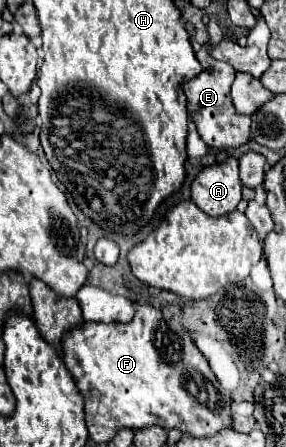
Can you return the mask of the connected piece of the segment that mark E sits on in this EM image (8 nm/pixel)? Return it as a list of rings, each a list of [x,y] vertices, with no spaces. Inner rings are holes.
[[[210,42],[202,44],[202,48],[196,52],[196,56],[202,64],[202,72],[196,78],[184,82],[182,88],[184,88],[186,100],[188,100],[188,112],[196,124],[202,140],[212,148],[236,148],[250,140],[250,116],[242,116],[234,110],[234,104],[230,100],[230,86],[232,86],[236,70],[232,66],[228,66],[226,62],[212,58],[210,56],[212,48],[214,48],[214,44],[210,44]]]

